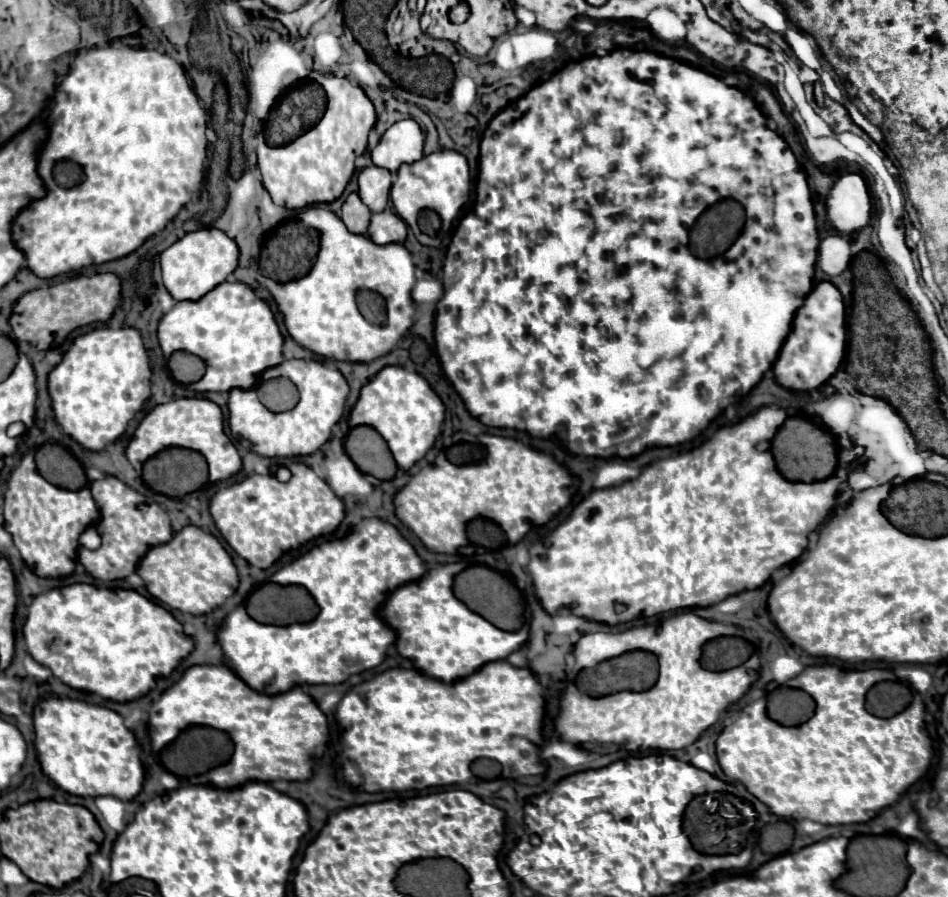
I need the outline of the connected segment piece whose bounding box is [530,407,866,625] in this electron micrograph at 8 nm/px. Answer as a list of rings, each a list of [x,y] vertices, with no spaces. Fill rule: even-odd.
[[[760,407],[760,409],[758,409],[758,411],[756,411],[756,413],[754,413],[754,415],[748,415],[748,417],[746,417],[746,418],[744,418],[744,419],[742,419],[742,420],[741,420],[741,421],[739,421],[739,422],[737,422],[737,423],[736,423],[736,424],[735,424],[735,425],[728,425],[728,426],[724,426],[724,427],[722,427],[722,428],[720,428],[720,429],[719,429],[719,430],[718,430],[718,431],[716,431],[716,433],[715,433],[715,434],[714,434],[714,435],[713,435],[713,436],[712,436],[712,437],[711,437],[711,438],[710,438],[710,439],[708,439],[708,440],[707,440],[707,441],[706,441],[706,443],[704,443],[704,445],[700,445],[700,447],[698,447],[698,449],[691,449],[691,450],[689,450],[689,451],[687,451],[687,452],[686,452],[686,453],[677,453],[677,454],[675,454],[675,455],[674,455],[674,456],[671,456],[671,457],[668,457],[668,458],[665,458],[665,459],[660,459],[660,461],[656,461],[656,463],[652,463],[652,465],[648,465],[648,467],[646,467],[646,469],[644,469],[644,471],[642,471],[642,473],[640,473],[640,477],[636,477],[636,479],[634,479],[634,481],[626,481],[626,483],[622,483],[622,485],[618,485],[618,487],[608,487],[608,489],[596,489],[596,491],[592,491],[592,493],[590,493],[590,495],[588,495],[588,497],[586,497],[586,499],[584,499],[584,501],[582,501],[582,503],[578,503],[578,505],[576,505],[576,509],[574,509],[574,511],[572,511],[572,515],[570,515],[570,517],[568,517],[568,521],[564,521],[564,523],[562,523],[562,525],[560,525],[560,527],[556,527],[556,531],[554,531],[554,533],[552,533],[552,535],[550,535],[550,537],[548,537],[548,539],[546,539],[546,553],[544,553],[544,555],[532,555],[532,559],[530,559],[530,575],[532,575],[532,581],[534,581],[534,589],[536,589],[536,595],[538,595],[538,597],[540,597],[540,601],[542,601],[542,607],[544,607],[544,609],[546,609],[546,611],[548,611],[548,613],[550,613],[550,615],[552,615],[552,617],[556,617],[556,615],[564,615],[564,613],[572,613],[572,611],[574,611],[574,613],[576,613],[576,615],[580,615],[580,617],[586,617],[586,619],[594,619],[594,621],[602,621],[602,623],[608,623],[608,625],[618,625],[618,623],[626,623],[626,621],[632,621],[632,619],[638,619],[638,615],[644,615],[644,617],[652,617],[652,615],[658,615],[658,613],[666,613],[666,611],[674,611],[674,609],[684,609],[684,607],[710,607],[710,605],[716,605],[716,603],[720,603],[720,601],[724,601],[724,599],[726,599],[726,597],[730,597],[730,595],[736,595],[736,593],[742,593],[742,591],[748,591],[748,589],[758,589],[758,587],[762,587],[762,585],[764,585],[764,583],[766,583],[766,579],[770,579],[770,575],[772,575],[772,573],[774,573],[774,571],[776,571],[776,569],[780,569],[780,567],[782,567],[782,565],[788,565],[788,563],[792,563],[792,561],[796,561],[796,559],[798,559],[798,557],[800,557],[800,555],[802,555],[802,553],[804,553],[804,549],[806,549],[806,547],[808,547],[808,533],[810,533],[810,531],[814,531],[814,529],[816,529],[816,527],[818,527],[818,525],[820,525],[820,521],[822,521],[822,519],[824,519],[824,517],[826,517],[826,515],[828,515],[828,511],[830,511],[830,509],[832,509],[832,507],[836,507],[836,505],[840,505],[840,503],[846,503],[846,501],[850,501],[850,497],[852,497],[852,489],[850,489],[850,485],[848,485],[848,481],[850,481],[850,473],[852,473],[852,471],[856,471],[856,469],[858,469],[858,467],[860,467],[860,465],[862,465],[862,463],[864,463],[864,461],[866,461],[866,453],[864,453],[864,449],[862,449],[862,447],[860,447],[860,445],[856,445],[856,443],[854,443],[854,441],[850,441],[850,443],[848,443],[848,449],[846,449],[846,451],[848,451],[848,455],[846,455],[846,457],[844,457],[844,459],[842,459],[842,463],[840,463],[840,467],[838,467],[838,471],[836,471],[836,475],[834,475],[834,477],[828,477],[828,479],[824,479],[824,481],[814,481],[814,483],[794,483],[794,481],[788,481],[788,479],[786,479],[786,477],[784,477],[784,475],[782,475],[782,473],[780,473],[780,471],[778,471],[778,467],[776,467],[776,461],[774,461],[774,455],[772,455],[772,449],[770,449],[770,439],[772,439],[772,437],[774,437],[774,435],[776,435],[776,431],[778,431],[778,427],[780,427],[780,425],[782,425],[782,423],[784,423],[784,421],[786,421],[786,419],[788,419],[788,417],[803,417],[803,416],[796,416],[796,415],[793,415],[793,416],[791,416],[791,415],[788,415],[788,413],[787,413],[787,411],[786,411],[786,409],[783,409],[783,408],[780,408],[780,407]]]

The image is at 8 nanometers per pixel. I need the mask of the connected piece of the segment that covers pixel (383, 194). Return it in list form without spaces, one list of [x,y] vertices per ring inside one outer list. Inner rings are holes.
[[[376,165],[366,167],[358,175],[358,185],[360,185],[358,195],[372,213],[386,209],[390,187],[392,187],[392,173],[388,169],[382,169]]]

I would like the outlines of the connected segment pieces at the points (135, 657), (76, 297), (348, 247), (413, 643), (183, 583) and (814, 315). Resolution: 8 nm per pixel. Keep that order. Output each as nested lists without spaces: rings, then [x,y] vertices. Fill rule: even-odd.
[[[74,583],[38,595],[28,607],[24,639],[30,655],[40,665],[46,665],[62,683],[72,689],[96,693],[110,701],[140,699],[156,687],[158,679],[168,677],[194,649],[194,641],[182,631],[182,623],[152,599],[132,589],[98,589],[84,583]]]
[[[98,273],[98,275],[82,275],[76,279],[68,279],[62,283],[56,283],[48,289],[36,289],[28,291],[12,309],[10,325],[14,331],[14,337],[18,341],[28,341],[30,345],[36,345],[42,351],[48,351],[56,345],[62,345],[66,337],[84,325],[108,321],[114,313],[114,309],[122,301],[122,281],[118,281],[118,275],[114,273]]]
[[[310,207],[304,209],[300,219],[320,231],[320,251],[312,271],[288,283],[278,283],[268,277],[260,277],[260,283],[268,287],[284,313],[284,323],[288,333],[296,343],[310,349],[316,355],[338,359],[338,361],[360,361],[370,363],[382,355],[388,355],[396,343],[412,327],[412,315],[416,305],[412,301],[412,287],[416,283],[412,255],[402,243],[374,245],[368,235],[354,235],[346,229],[340,217],[328,209]],[[358,289],[378,291],[388,305],[388,323],[376,327],[368,323],[354,301]]]
[[[458,561],[430,569],[422,579],[398,587],[382,609],[382,617],[394,631],[398,631],[398,653],[412,659],[426,675],[444,683],[464,679],[490,661],[506,659],[528,639],[526,629],[520,629],[518,633],[502,633],[502,629],[494,629],[494,625],[482,621],[476,613],[470,613],[462,601],[454,601],[454,575],[465,568],[466,564]]]
[[[188,525],[178,531],[172,541],[152,547],[140,561],[136,573],[146,581],[146,589],[152,597],[192,615],[210,613],[220,607],[238,587],[238,571],[228,551],[214,535],[196,525]]]
[[[822,281],[810,291],[804,305],[798,309],[794,317],[792,333],[784,341],[778,361],[774,363],[776,381],[788,389],[798,389],[798,391],[822,385],[836,373],[844,357],[844,343],[846,343],[846,327],[844,327],[842,295],[830,281]]]

